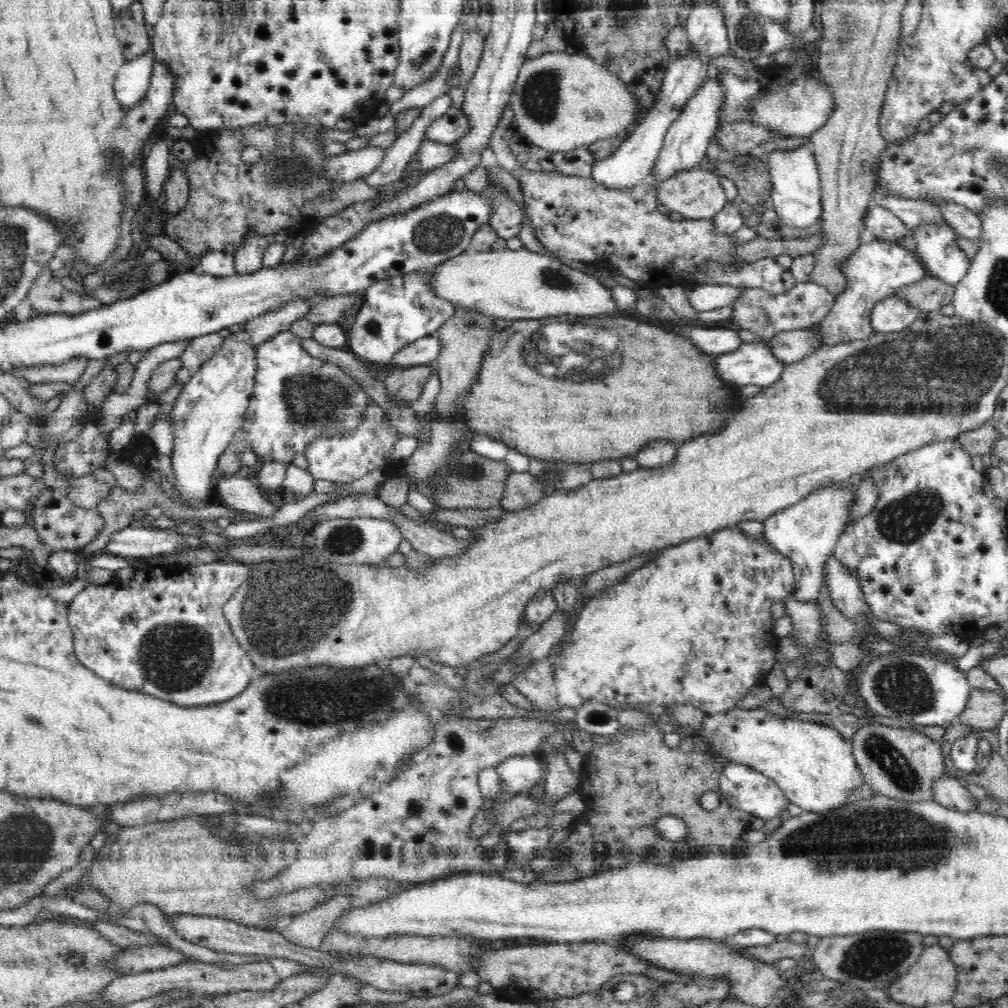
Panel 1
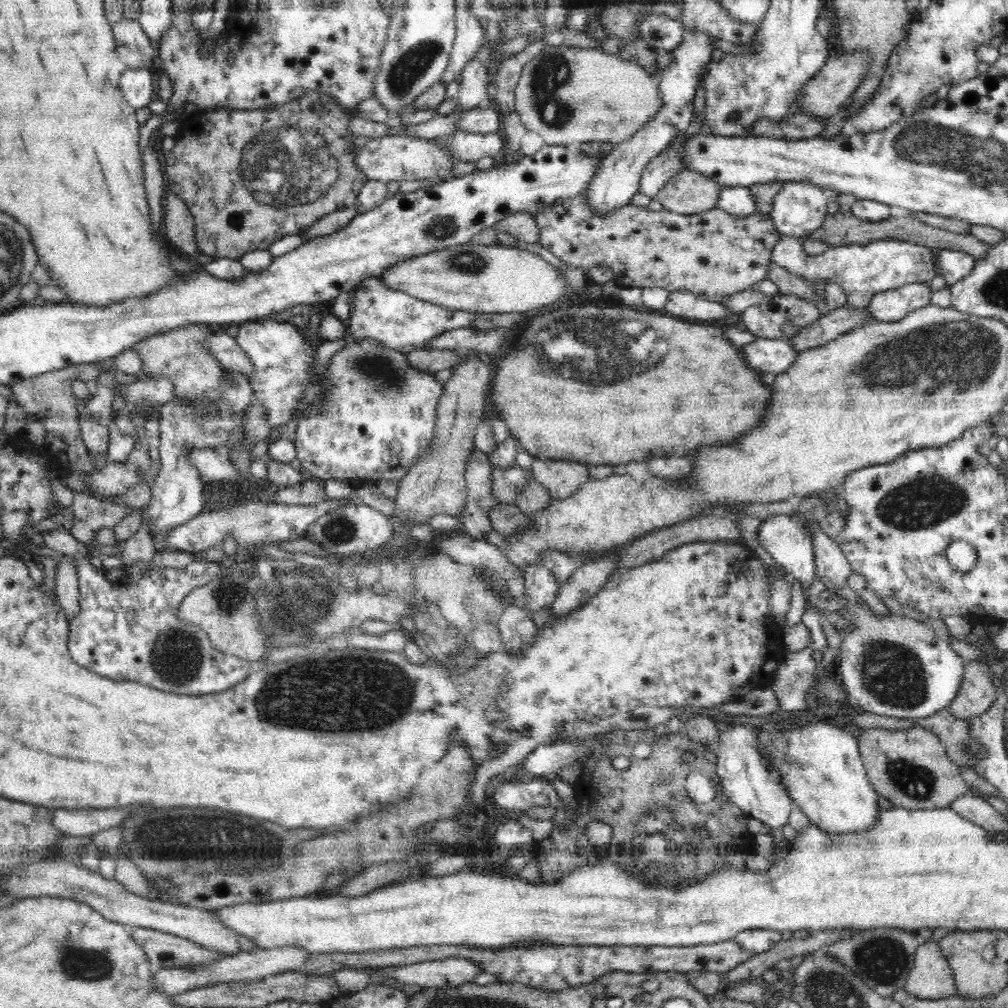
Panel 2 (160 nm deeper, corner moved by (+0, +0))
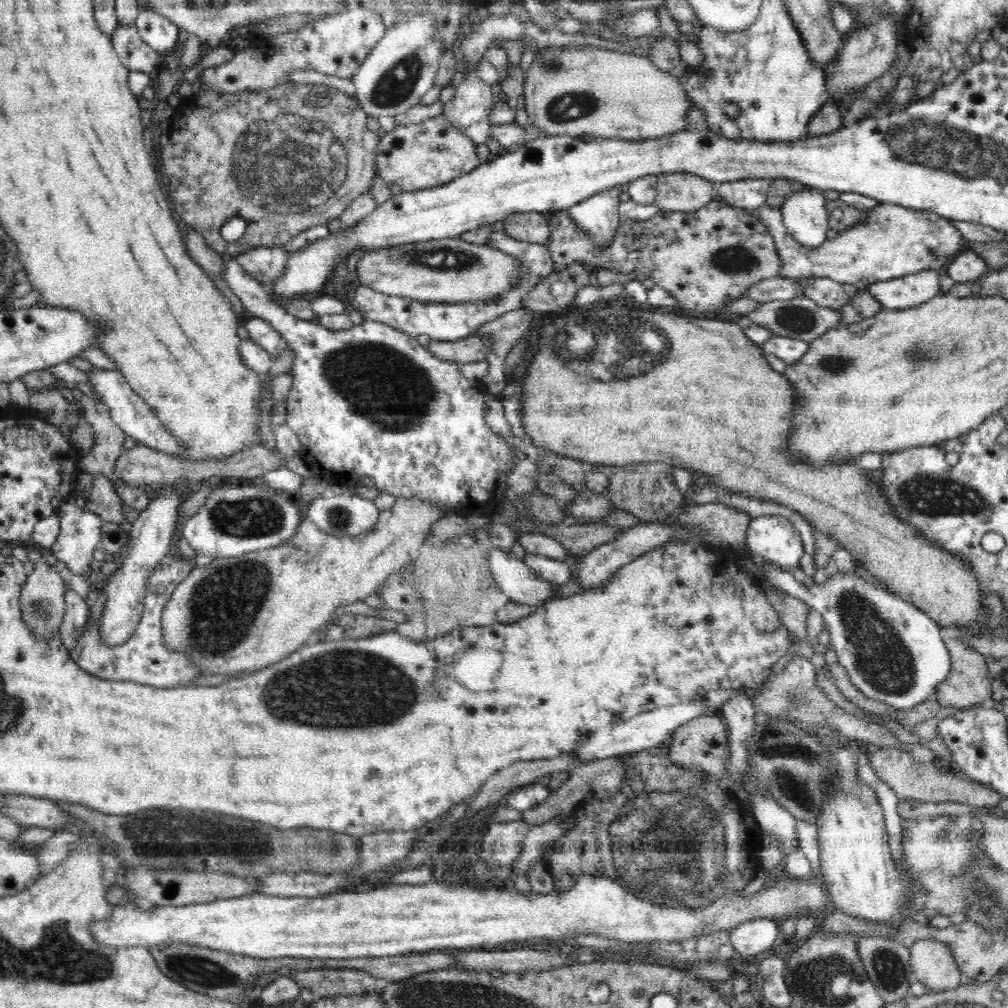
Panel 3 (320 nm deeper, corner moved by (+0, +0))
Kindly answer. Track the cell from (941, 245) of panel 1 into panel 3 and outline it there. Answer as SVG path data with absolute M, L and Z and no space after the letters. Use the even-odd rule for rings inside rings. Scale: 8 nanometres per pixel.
M962 250L947 265L947 274L955 282L974 283L991 270L988 263L974 251Z

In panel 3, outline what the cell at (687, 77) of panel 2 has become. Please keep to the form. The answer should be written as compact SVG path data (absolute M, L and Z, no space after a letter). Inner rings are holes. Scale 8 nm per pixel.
M622 184L602 190L566 210L572 222L579 230L585 230L597 248L606 250L610 246L620 222L618 217L618 205L621 203L619 196L627 188L627 184Z

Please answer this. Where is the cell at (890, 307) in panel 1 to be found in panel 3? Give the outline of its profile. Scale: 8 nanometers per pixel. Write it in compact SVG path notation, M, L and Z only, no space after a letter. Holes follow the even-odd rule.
M923 270L902 278L890 278L866 288L883 307L905 309L915 307L940 294L937 270Z

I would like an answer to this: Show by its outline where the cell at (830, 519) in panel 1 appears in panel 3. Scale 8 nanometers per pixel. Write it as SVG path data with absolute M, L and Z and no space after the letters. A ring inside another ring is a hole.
M760 516L751 520L746 530L745 543L747 553L756 553L785 571L792 572L795 568L800 568L800 560L805 554L801 534L780 516Z

